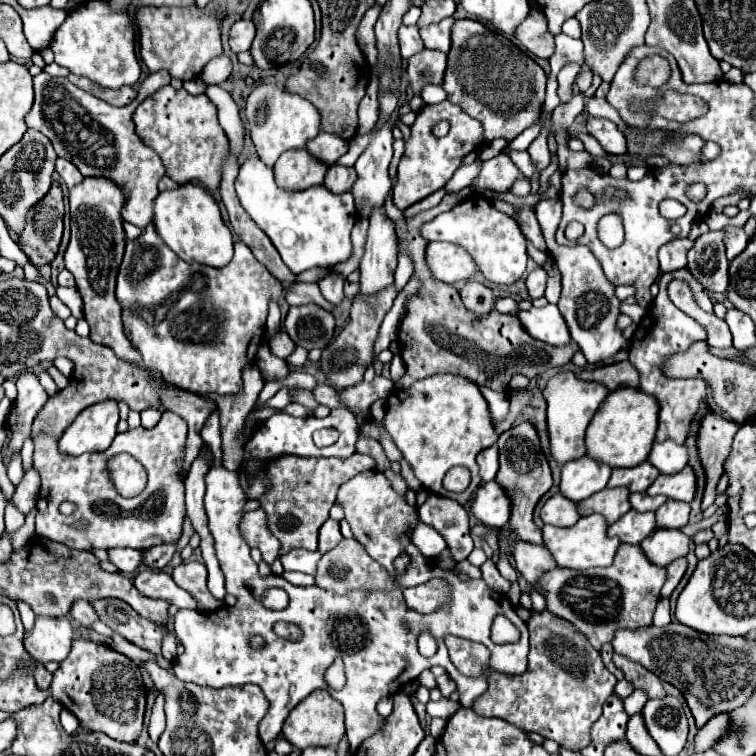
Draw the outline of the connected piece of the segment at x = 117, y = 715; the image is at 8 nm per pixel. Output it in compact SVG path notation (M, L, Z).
M76 639L72 643L70 655L54 671L48 693L78 717L82 729L102 731L108 737L126 743L136 743L142 733L146 687L142 683L140 665L130 663L126 655L106 645Z

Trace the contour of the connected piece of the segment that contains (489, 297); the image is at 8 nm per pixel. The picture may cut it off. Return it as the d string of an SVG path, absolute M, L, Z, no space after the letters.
M466 281L464 287L460 289L460 297L464 301L464 307L478 317L488 315L490 311L494 311L494 305L496 305L496 297L492 289L476 281Z

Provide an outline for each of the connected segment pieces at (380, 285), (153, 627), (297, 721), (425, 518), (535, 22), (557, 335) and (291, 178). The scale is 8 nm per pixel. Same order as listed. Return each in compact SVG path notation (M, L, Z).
M384 205L372 209L370 227L364 245L364 255L360 259L360 295L374 295L388 287L394 279L398 255L398 239L394 233L394 223L386 215Z
M100 599L94 603L94 609L96 609L100 621L104 621L112 631L120 633L130 643L158 655L160 657L158 665L172 671L172 663L164 661L162 653L160 653L162 637L168 631L166 627L156 625L154 621L150 623L148 619L140 617L128 603L120 601L120 599Z
M314 691L302 703L298 703L292 709L292 713L288 715L288 719L284 723L282 733L296 749L336 747L340 743L340 739L346 735L346 731L344 731L344 709L336 699L330 697L328 691Z
M428 495L428 499L418 507L422 523L440 531L448 543L454 561L464 561L474 549L468 525L468 511L448 497Z
M530 9L528 17L516 27L514 37L519 47L539 58L550 58L555 51L554 36L550 33L546 17L540 9Z
M546 305L542 309L532 307L530 311L520 311L518 317L524 329L538 341L554 347L564 347L572 341L568 325L556 305Z
M292 149L280 155L274 165L276 183L282 189L302 191L312 185L322 185L328 165L312 157L306 149Z

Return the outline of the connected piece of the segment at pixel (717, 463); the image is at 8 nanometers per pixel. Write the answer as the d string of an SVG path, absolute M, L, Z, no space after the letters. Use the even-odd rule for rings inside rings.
M706 415L698 431L698 453L706 471L706 491L702 509L708 509L716 499L716 485L724 473L724 461L732 449L732 437L736 435L736 423L718 415Z

